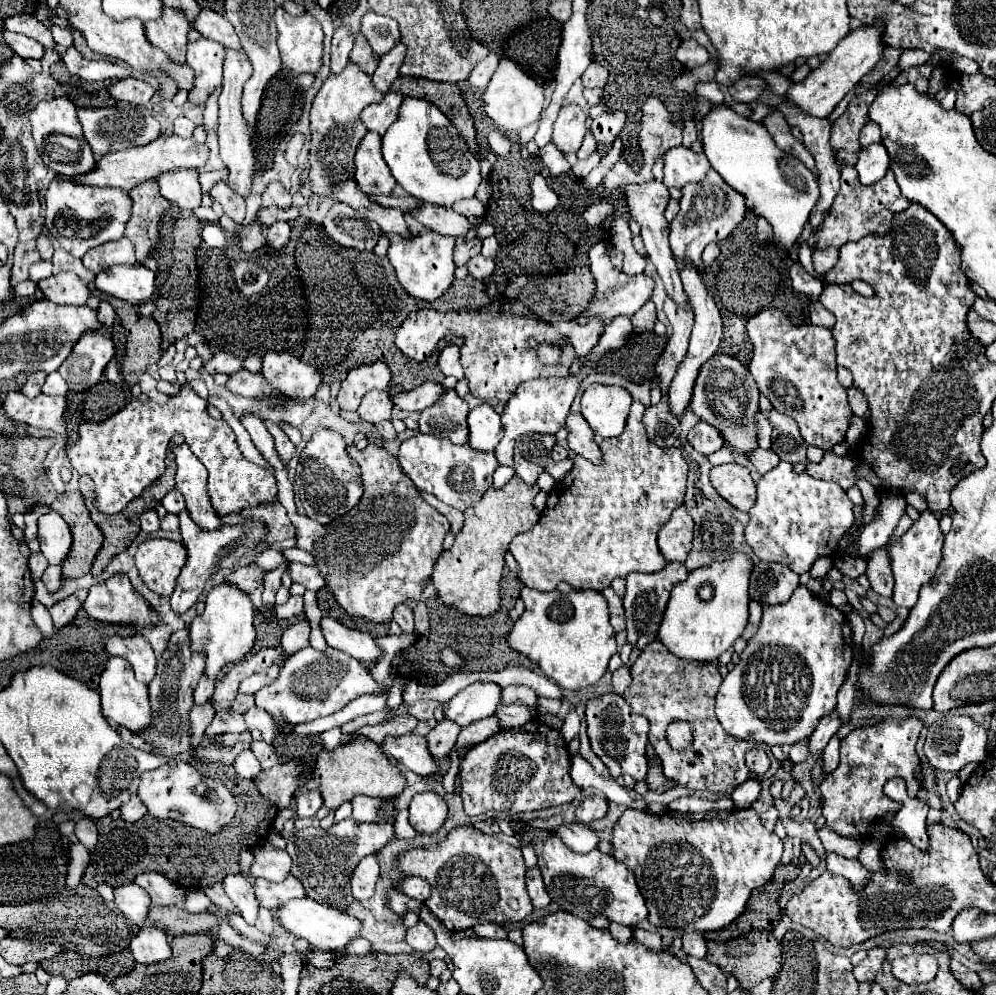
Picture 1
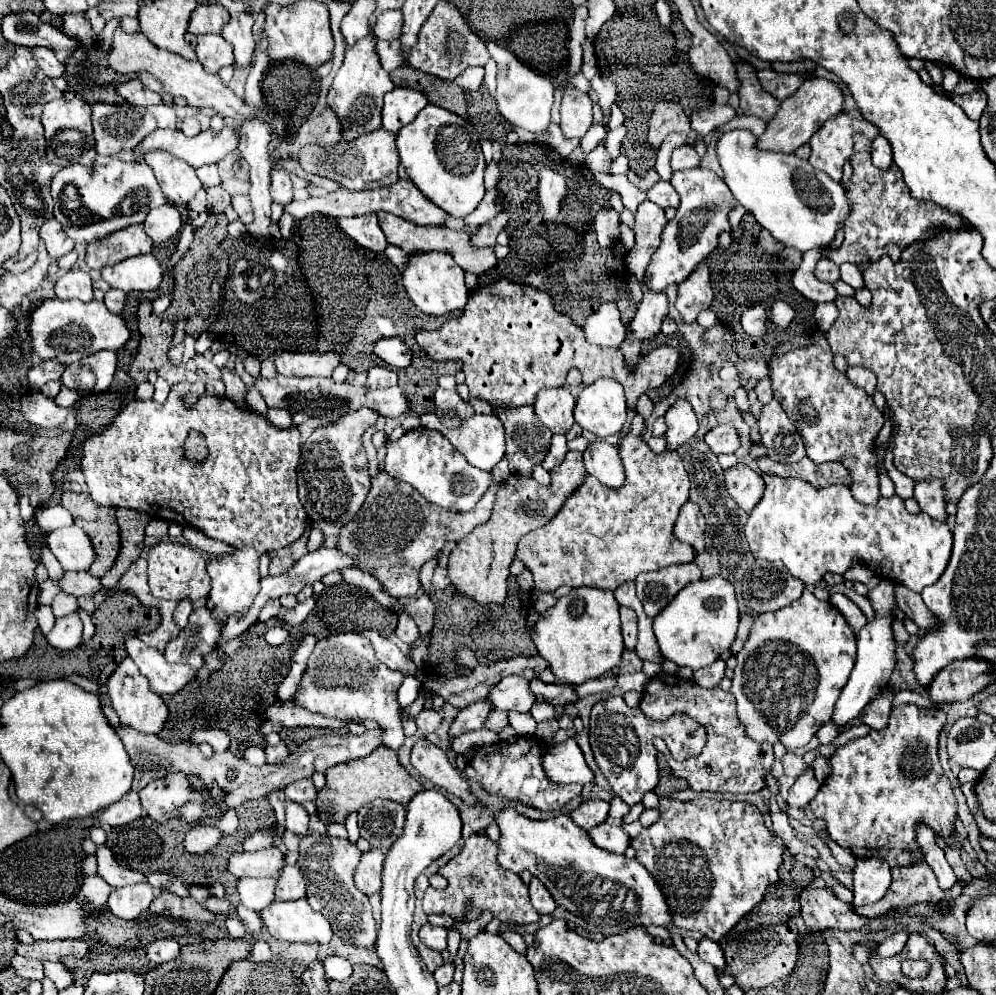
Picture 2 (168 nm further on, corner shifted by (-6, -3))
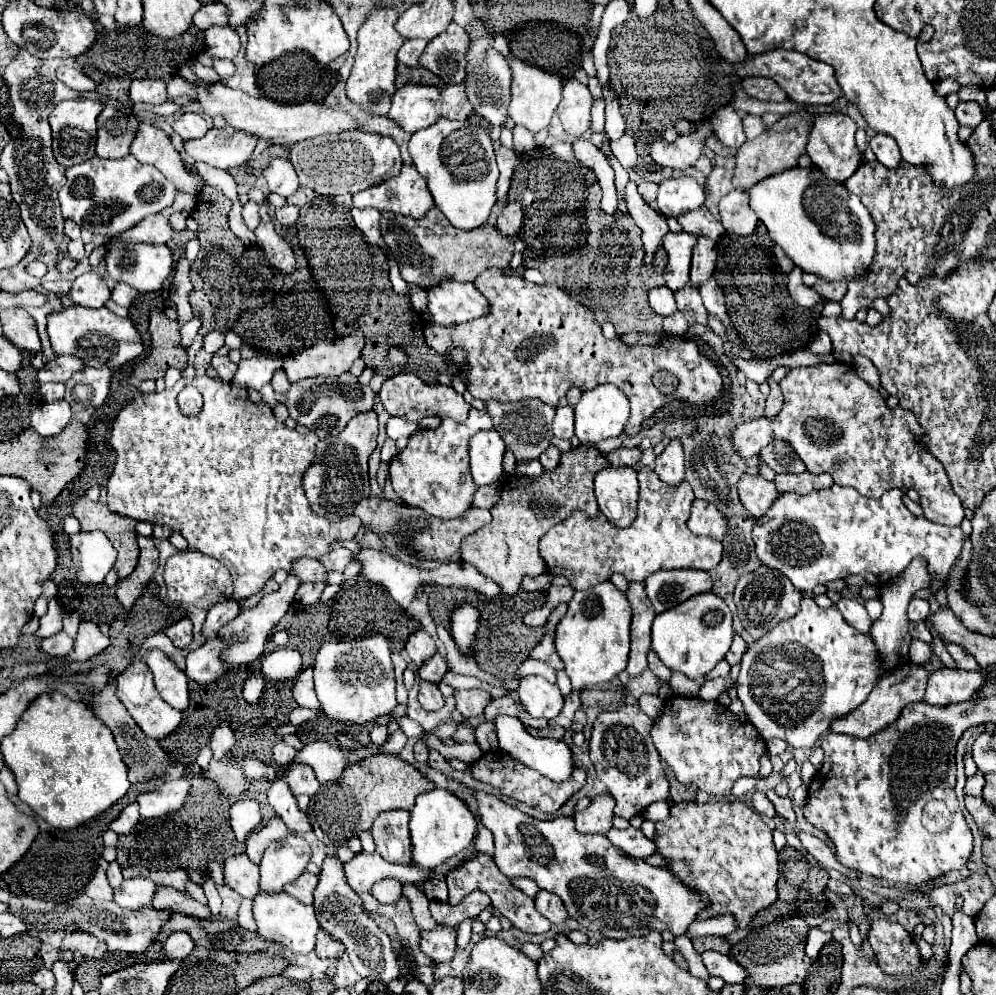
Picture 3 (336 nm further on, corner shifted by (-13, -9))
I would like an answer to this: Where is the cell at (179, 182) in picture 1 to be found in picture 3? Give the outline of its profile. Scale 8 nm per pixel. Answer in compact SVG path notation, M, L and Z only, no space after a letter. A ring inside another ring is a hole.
M140 124L130 154L142 164L156 166L178 188L178 192L186 192L196 198L204 188L204 180L184 166L180 154L170 142L170 136L160 128Z

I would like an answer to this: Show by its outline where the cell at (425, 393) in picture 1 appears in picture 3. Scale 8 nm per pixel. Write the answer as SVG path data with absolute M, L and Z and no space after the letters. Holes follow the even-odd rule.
M344 372L334 378L306 378L298 380L290 386L286 394L276 394L278 404L284 404L298 424L310 428L318 436L334 436L344 430L348 420L352 420L360 412L374 410L376 392L370 386L362 386L356 376Z

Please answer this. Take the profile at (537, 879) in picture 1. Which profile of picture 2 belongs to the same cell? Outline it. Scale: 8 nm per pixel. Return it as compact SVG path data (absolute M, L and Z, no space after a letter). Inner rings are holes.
M533 878L529 884L529 898L533 908L539 914L553 914L553 910L557 908L557 904L553 902L553 896L545 890L545 886L537 878Z

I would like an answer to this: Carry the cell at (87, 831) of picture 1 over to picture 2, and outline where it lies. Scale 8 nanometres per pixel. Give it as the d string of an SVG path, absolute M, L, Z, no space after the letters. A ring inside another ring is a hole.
M99 846L97 862L99 862L97 874L113 888L121 888L121 886L135 884L135 882L145 882L145 876L141 872L133 872L133 870L119 866L113 852L107 846Z

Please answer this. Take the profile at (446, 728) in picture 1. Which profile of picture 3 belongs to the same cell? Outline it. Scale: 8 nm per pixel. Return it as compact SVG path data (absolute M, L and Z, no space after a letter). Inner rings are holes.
M500 696L500 698L492 698L490 704L486 706L484 710L484 718L486 720L494 720L496 716L516 716L522 720L524 726L532 726L532 728L544 728L548 726L548 720L540 720L540 718L530 718L526 712L524 712L524 706L520 704L514 704L512 698L508 696Z

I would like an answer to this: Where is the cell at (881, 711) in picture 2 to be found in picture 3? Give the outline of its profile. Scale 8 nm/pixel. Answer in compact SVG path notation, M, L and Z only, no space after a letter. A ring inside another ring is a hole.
M912 662L900 666L894 672L884 674L878 680L878 684L874 686L874 690L870 692L868 700L864 704L860 704L860 708L856 708L848 716L844 716L844 720L836 720L836 724L832 724L832 728L830 728L830 732L848 734L848 736L854 736L854 738L870 738L870 736L882 732L884 728L888 728L890 724L896 722L896 718L900 716L900 712L906 704L924 700L926 680L928 680L928 670L924 666L918 666L918 664L912 664Z

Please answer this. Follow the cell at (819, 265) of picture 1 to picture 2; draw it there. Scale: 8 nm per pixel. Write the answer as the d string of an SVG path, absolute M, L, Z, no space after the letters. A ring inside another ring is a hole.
M821 258L821 260L817 262L813 274L815 274L821 282L829 282L829 284L833 284L833 282L839 280L839 266L833 264L833 262L827 260L827 258Z

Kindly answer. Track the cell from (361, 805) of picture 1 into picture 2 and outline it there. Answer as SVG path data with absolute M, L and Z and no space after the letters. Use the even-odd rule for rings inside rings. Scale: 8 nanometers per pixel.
M373 800L359 812L359 830L371 848L389 850L389 846L401 836L405 822L405 806L391 800Z

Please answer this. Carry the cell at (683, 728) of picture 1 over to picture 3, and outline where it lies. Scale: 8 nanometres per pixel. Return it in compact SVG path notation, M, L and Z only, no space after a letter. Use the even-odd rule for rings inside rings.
M626 704L618 710L598 714L592 726L590 760L596 768L598 780L608 786L608 792L616 800L614 814L624 820L642 814L648 804L668 798L668 780L664 776L660 756L650 738L652 724L652 718L648 718L638 706Z

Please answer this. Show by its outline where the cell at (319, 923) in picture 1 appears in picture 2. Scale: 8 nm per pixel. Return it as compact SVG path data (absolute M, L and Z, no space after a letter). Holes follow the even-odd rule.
M307 898L293 902L273 900L259 912L259 916L267 932L277 940L327 944L333 936L331 924L323 918L323 914L311 910Z

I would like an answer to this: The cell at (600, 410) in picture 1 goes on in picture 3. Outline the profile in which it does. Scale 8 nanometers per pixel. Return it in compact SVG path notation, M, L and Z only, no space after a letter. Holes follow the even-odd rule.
M600 384L582 392L580 402L574 406L576 438L580 442L600 442L620 436L630 416L628 398L614 384Z

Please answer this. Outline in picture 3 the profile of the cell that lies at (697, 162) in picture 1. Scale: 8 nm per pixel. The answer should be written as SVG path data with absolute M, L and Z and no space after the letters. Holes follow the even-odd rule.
M704 124L704 126L698 126L692 134L678 136L678 140L672 144L668 144L664 138L656 140L650 146L650 156L654 158L656 164L660 164L664 168L686 170L686 168L694 166L696 160L700 158L704 138L708 138L708 136L712 136L712 126Z

